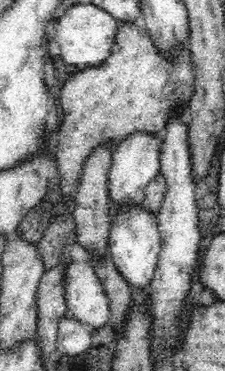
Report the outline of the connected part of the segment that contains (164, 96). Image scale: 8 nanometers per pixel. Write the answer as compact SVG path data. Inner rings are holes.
M142 21L122 22L118 27L111 55L104 63L83 67L73 75L70 74L61 85L59 101L64 114L56 137L57 150L54 152L58 173L56 181L65 197L74 199L80 180L77 176L83 172L84 160L90 156L94 147L106 143L108 139L113 139L113 143L116 143L113 147L116 147L130 131L142 131L143 128L145 131L164 133L169 119L174 114L183 113L183 108L189 105L194 95L197 68L193 61L194 55L189 42L175 43L175 47L167 51L162 45L157 45L154 37L150 36L150 29L146 29Z

